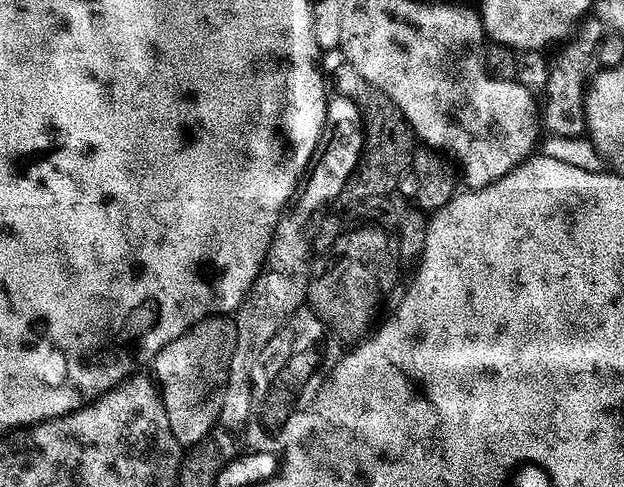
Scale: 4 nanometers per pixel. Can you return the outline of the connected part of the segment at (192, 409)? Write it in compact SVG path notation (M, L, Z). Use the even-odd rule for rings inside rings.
M224 314L207 316L204 320L196 321L190 330L186 330L186 334L174 338L174 342L167 344L152 361L150 368L151 371L156 371L154 380L159 387L162 402L166 406L166 418L170 418L170 430L181 446L197 444L210 429L217 427L224 387L228 382L228 367L232 361L235 345L235 323Z

